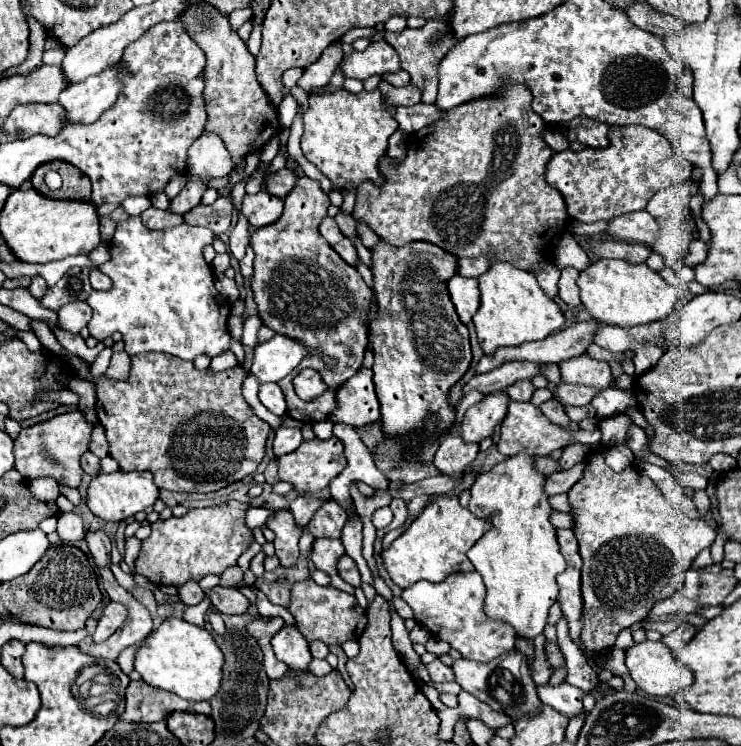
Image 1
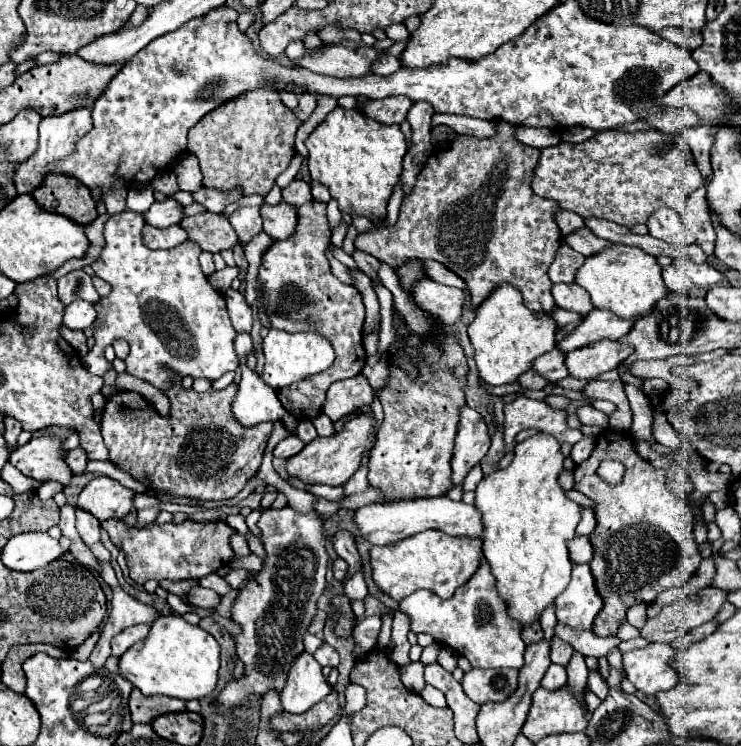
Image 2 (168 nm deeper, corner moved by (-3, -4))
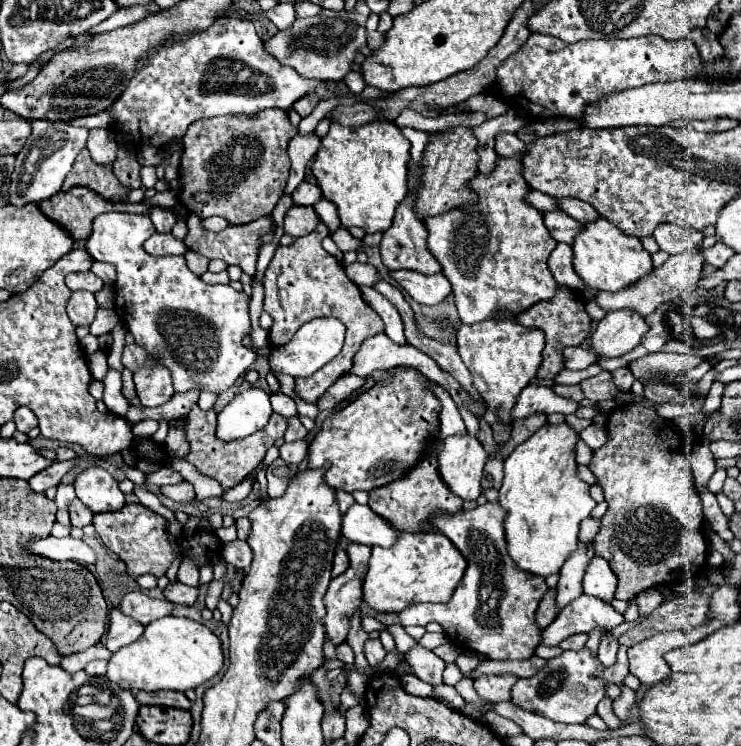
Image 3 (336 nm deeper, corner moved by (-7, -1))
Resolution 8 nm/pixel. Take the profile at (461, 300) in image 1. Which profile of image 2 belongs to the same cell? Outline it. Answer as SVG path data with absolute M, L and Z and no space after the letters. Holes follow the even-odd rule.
M426 278L412 284L412 298L422 312L436 318L444 326L452 326L462 314L466 292L438 282L430 282Z

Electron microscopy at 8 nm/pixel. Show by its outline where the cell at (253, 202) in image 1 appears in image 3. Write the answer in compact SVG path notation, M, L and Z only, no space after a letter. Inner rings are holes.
M292 205L284 217L284 233L290 237L302 237L314 231L318 225L318 215L314 207L302 207L302 205Z

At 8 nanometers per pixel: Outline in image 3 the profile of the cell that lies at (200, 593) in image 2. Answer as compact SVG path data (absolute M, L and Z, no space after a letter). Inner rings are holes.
M170 583L164 589L164 595L172 603L196 605L196 601L198 601L198 587L190 587L190 585L184 585L184 583Z

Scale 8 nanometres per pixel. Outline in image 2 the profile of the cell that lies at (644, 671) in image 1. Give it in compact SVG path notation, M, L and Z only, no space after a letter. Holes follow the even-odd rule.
M654 642L654 644L648 644L644 648L630 650L630 652L622 654L626 678L644 694L656 694L656 692L670 690L678 682L678 674L668 664L668 660L674 658L674 654L676 654L674 648L670 644L664 644L664 642Z

